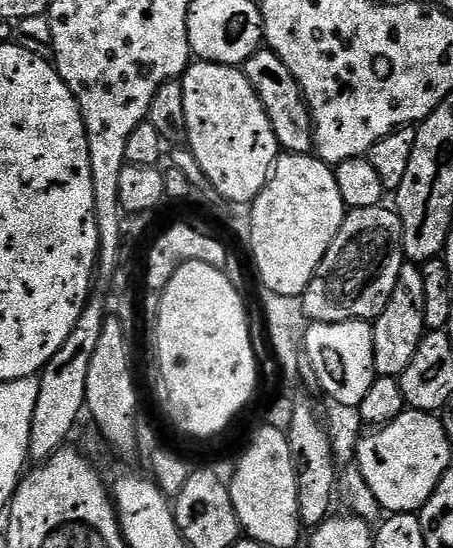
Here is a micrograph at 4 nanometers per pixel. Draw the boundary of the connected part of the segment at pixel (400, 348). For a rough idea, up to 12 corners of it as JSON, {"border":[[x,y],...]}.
{"border":[[401,265],[372,321],[378,376],[401,377],[427,331],[423,274]]}

